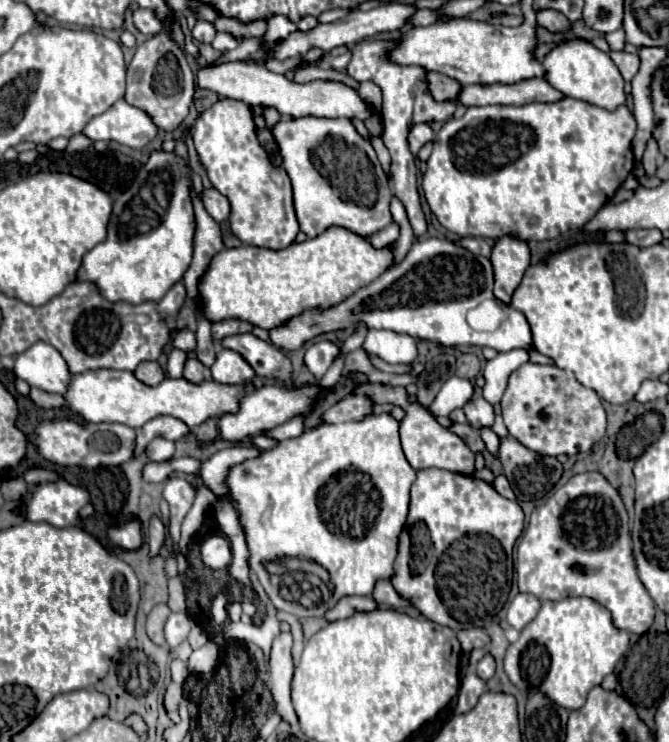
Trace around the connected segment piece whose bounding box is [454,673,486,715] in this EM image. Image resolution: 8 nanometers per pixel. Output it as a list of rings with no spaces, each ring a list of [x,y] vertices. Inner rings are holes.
[[[474,673],[464,675],[454,713],[458,713],[458,715],[460,713],[468,713],[478,703],[478,697],[484,693],[484,689],[486,689],[486,683],[480,677],[476,677]]]

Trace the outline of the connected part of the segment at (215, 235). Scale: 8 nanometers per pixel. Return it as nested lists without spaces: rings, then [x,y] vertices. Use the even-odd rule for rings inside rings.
[[[190,183],[192,191],[192,203],[194,203],[194,215],[196,215],[196,235],[194,235],[194,259],[184,275],[184,285],[188,291],[188,299],[196,303],[198,299],[198,279],[202,277],[204,269],[208,267],[210,259],[224,249],[220,227],[218,223],[206,213],[198,193],[194,191],[194,185]]]

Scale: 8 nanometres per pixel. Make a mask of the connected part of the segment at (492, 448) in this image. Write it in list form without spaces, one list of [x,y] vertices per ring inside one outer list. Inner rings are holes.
[[[480,427],[480,437],[482,437],[482,441],[486,443],[486,447],[488,447],[488,451],[490,453],[498,453],[498,445],[500,445],[500,439],[498,439],[498,435],[490,429],[490,427]]]

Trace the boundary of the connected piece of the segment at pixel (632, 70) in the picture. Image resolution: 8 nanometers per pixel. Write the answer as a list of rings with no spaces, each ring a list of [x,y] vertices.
[[[612,51],[610,59],[616,63],[616,67],[620,69],[624,81],[632,81],[632,77],[636,75],[636,71],[640,69],[640,57],[634,53],[626,53],[626,51]]]

